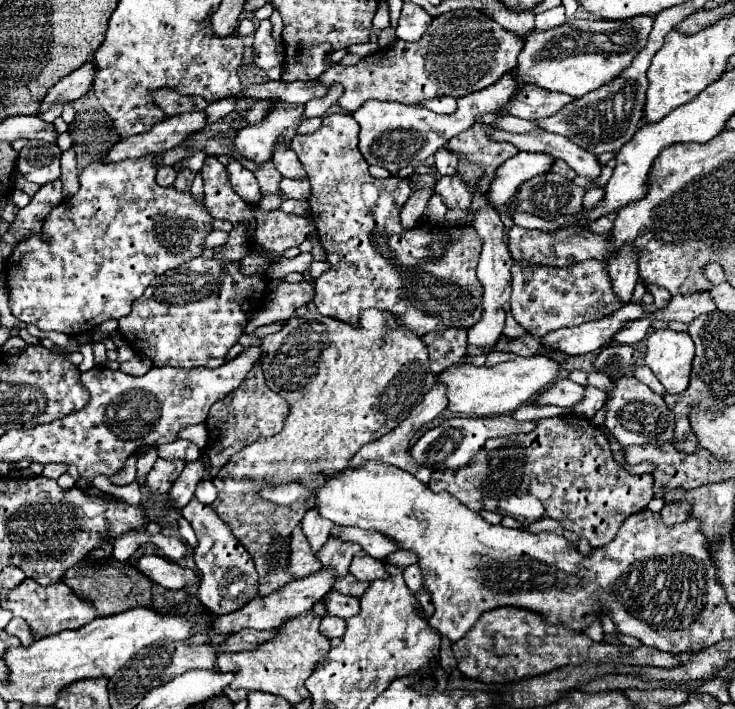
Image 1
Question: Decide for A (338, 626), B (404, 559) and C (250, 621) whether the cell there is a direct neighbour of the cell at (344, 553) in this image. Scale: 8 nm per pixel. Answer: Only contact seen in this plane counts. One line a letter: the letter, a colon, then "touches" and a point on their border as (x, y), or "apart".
A: apart
B: apart
C: touches (332, 570)

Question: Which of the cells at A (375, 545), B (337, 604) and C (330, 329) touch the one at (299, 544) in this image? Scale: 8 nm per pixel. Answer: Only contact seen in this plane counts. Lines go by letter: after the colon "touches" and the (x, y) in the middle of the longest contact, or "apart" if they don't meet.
A: apart
B: apart
C: touches (288, 552)

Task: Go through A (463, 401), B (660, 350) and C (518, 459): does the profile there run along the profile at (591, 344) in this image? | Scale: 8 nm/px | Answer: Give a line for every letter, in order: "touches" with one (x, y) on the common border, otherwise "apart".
A: touches (532, 355)
B: apart
C: apart

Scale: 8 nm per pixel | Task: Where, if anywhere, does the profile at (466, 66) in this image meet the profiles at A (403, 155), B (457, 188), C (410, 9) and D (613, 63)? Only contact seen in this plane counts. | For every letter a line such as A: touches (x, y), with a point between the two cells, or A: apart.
A: touches (385, 101)
B: apart
C: touches (420, 37)
D: touches (519, 54)

